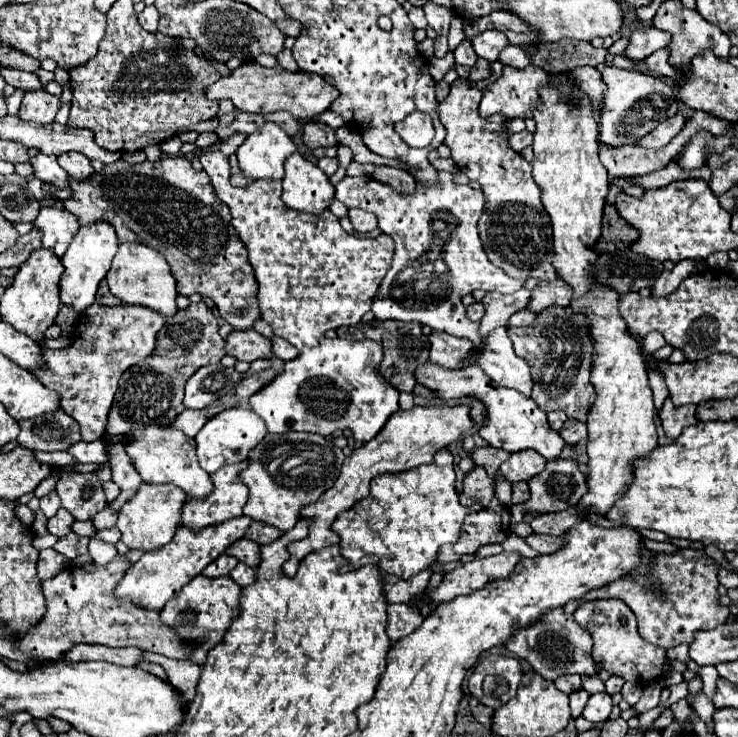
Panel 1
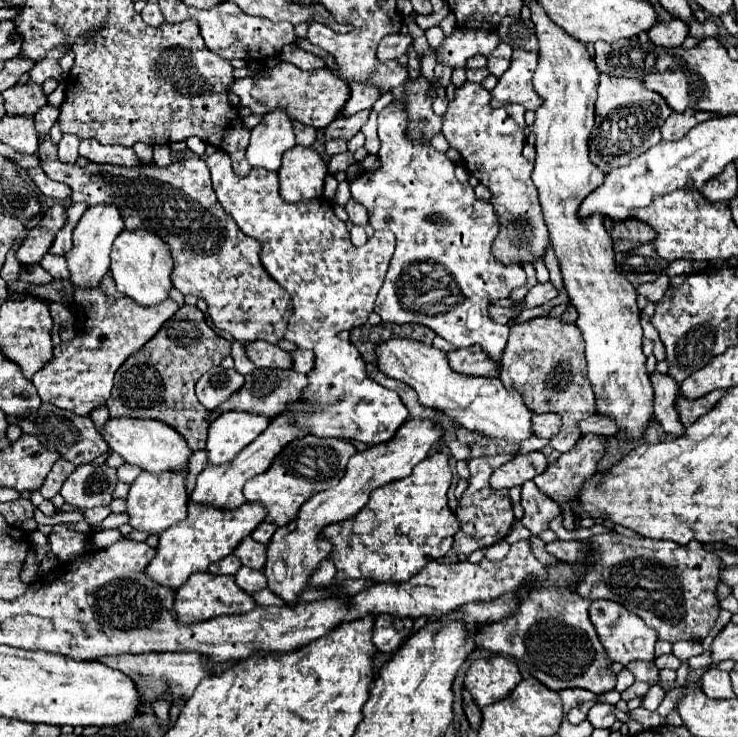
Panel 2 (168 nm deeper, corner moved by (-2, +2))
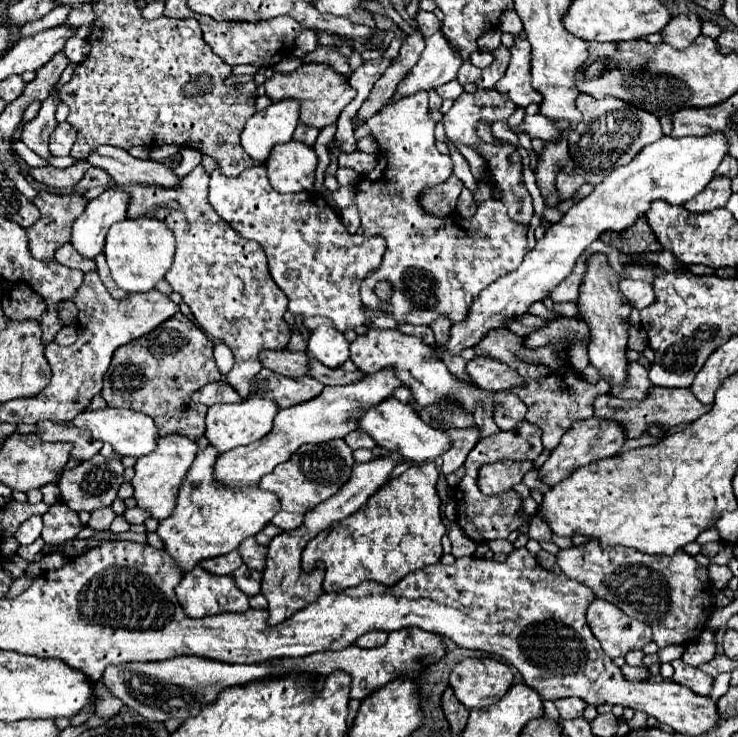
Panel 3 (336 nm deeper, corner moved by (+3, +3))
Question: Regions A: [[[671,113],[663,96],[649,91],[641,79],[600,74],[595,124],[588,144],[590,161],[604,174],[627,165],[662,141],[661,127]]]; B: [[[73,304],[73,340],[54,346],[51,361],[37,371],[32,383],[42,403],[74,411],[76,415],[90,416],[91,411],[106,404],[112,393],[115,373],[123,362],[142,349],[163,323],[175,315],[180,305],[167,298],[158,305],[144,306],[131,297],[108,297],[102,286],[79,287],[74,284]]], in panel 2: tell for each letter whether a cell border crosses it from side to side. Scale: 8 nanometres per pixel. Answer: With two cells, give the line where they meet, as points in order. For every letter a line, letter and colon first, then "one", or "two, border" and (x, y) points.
A: one
B: one

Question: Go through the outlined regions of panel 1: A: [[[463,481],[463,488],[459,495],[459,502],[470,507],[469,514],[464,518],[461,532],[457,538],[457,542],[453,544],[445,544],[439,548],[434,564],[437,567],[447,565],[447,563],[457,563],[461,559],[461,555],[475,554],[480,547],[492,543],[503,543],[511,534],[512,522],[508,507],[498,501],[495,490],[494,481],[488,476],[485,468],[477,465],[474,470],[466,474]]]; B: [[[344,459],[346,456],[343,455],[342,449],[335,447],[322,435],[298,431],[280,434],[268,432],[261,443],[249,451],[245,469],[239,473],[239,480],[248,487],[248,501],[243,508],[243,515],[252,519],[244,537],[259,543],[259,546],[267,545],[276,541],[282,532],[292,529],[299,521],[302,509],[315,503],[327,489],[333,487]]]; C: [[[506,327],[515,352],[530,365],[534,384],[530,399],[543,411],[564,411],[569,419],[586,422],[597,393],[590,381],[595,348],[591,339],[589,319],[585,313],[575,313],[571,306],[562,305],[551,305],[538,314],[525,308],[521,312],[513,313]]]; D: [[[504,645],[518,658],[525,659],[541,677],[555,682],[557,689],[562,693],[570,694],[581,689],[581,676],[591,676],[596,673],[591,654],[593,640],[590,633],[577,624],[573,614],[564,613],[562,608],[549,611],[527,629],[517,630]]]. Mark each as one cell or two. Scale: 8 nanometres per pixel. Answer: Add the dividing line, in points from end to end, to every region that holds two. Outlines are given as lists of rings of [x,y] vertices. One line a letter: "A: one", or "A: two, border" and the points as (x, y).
A: one
B: two, border (252, 520), (260, 520), (282, 531)
C: two, border (536, 314), (535, 318), (528, 324), (513, 325), (508, 328)
D: two, border (580, 676), (576, 672), (566, 672), (555, 681)

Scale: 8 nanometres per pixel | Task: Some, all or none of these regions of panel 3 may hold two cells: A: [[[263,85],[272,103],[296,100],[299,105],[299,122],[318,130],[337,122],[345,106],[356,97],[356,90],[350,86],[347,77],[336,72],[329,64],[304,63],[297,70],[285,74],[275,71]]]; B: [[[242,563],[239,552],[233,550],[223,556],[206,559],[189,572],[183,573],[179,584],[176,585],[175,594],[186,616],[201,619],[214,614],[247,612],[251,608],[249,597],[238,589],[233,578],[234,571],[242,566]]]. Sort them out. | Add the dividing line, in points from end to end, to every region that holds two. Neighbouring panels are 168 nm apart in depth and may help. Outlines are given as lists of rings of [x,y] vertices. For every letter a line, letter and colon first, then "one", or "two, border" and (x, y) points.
A: one
B: two, border (198, 565), (215, 574), (232, 575)

